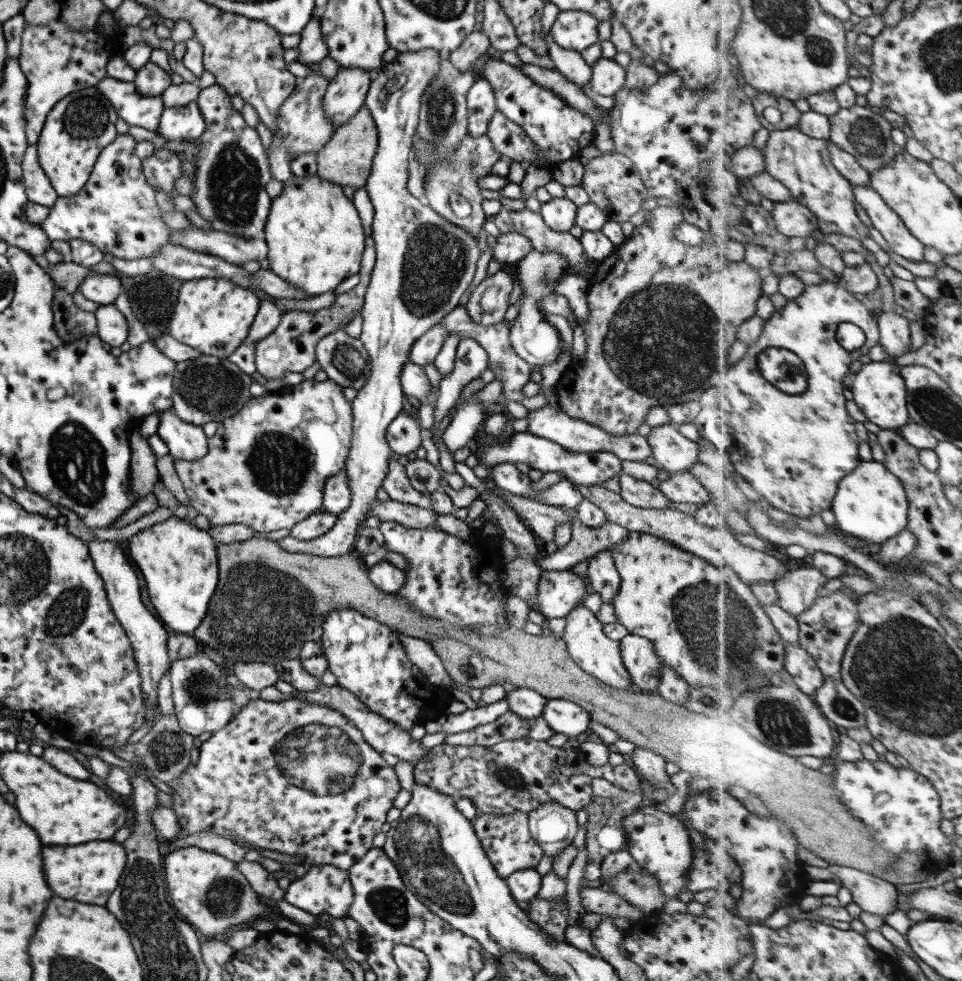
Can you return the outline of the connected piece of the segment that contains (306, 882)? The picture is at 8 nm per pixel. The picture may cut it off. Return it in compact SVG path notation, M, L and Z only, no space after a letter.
M332 864L312 865L302 877L295 878L289 884L283 899L312 915L329 914L331 919L345 919L354 900L354 889L347 870L340 870Z

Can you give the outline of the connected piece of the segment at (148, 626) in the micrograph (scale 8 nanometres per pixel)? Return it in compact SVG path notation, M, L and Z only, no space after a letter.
M94 540L88 544L90 557L92 557L98 575L102 577L107 599L116 618L124 627L124 630L134 650L138 673L140 674L140 689L145 707L146 719L144 723L152 722L154 725L161 712L158 712L158 688L160 680L170 669L171 661L168 655L168 637L170 632L162 624L160 619L152 615L152 612L144 605L140 594L140 582L138 574L132 568L132 562L127 559L122 546L115 541L98 542Z

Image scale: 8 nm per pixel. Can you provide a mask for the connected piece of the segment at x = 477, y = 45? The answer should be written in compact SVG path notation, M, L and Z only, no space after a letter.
M479 30L470 33L460 45L460 49L452 51L449 58L450 62L456 66L456 70L468 72L476 66L478 58L486 53L493 53L492 44L490 44L490 38L486 36L486 32Z

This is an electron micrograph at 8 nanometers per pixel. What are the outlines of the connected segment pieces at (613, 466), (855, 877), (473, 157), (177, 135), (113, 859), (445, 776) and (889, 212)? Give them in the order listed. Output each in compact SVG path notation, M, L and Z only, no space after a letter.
M515 432L508 440L499 440L494 444L477 445L478 451L476 457L480 464L484 466L494 466L504 462L524 462L530 468L536 468L542 473L552 472L552 475L563 473L565 478L575 485L584 484L584 486L600 485L610 478L622 474L622 460L612 452L568 452L560 444L534 436L528 432Z
M831 864L829 869L838 874L843 886L852 892L854 900L869 916L878 914L885 920L888 914L899 909L901 893L896 884L852 867Z
M466 134L464 140L460 142L458 150L446 158L446 160L436 160L434 146L430 142L424 142L420 136L416 136L412 154L416 155L417 161L424 165L424 188L425 203L436 213L440 213L446 221L452 222L461 228L464 228L475 238L485 224L488 218L482 211L483 198L480 195L478 178L481 176L490 176L492 166L501 158L500 154L494 150L494 144L490 142L488 134L474 138Z
M197 101L178 108L165 108L158 123L159 142L199 139L206 130L206 122Z
M96 840L78 846L44 846L42 848L42 868L44 880L50 890L60 898L72 898L78 902L104 906L110 892L118 886L126 854L119 842L112 840Z
M529 737L510 740L493 746L449 746L441 744L432 750L429 764L418 764L413 778L418 784L426 784L432 790L450 794L457 799L470 798L476 812L490 815L498 812L510 815L516 811L530 813L547 803L558 803L574 812L583 810L591 802L592 778L606 778L614 786L641 792L640 778L626 763L612 766L592 765L580 750L556 748L549 742L531 740Z
M856 185L853 190L858 203L866 210L873 225L887 240L891 249L902 257L923 262L926 245L910 231L900 214L888 205L873 185Z

